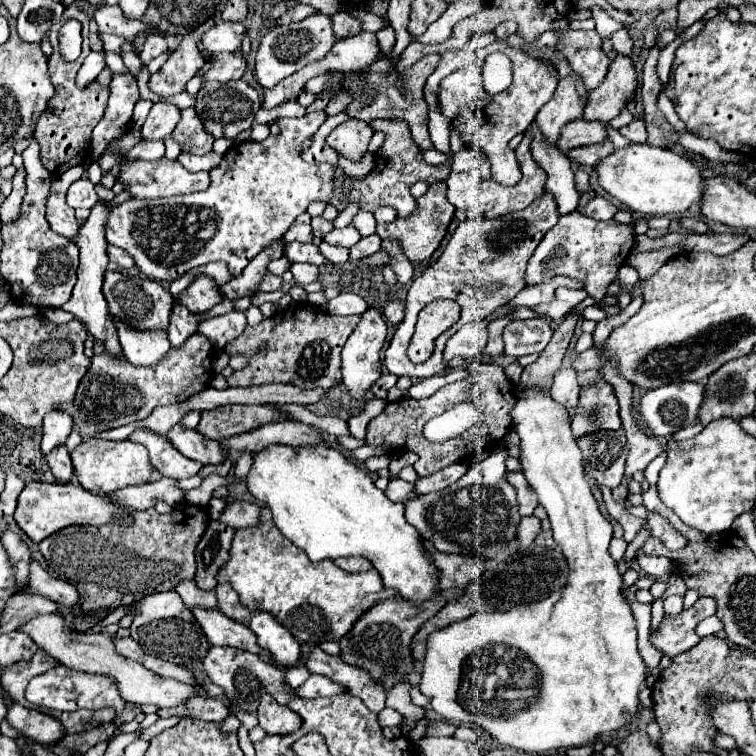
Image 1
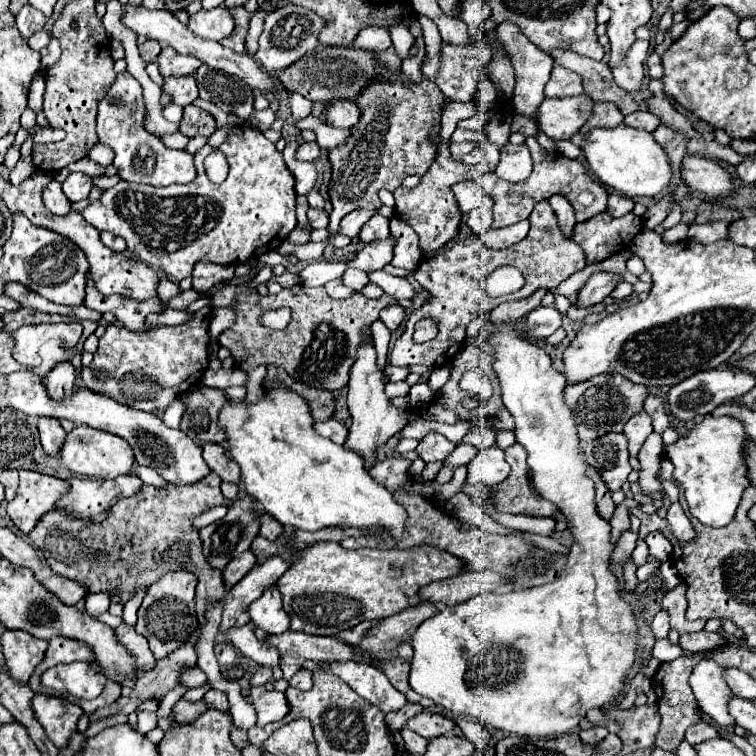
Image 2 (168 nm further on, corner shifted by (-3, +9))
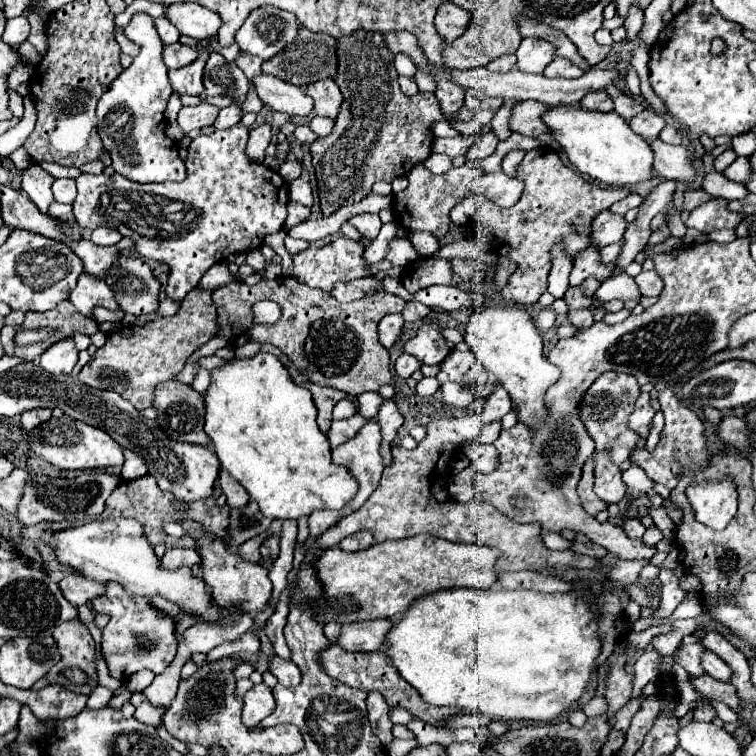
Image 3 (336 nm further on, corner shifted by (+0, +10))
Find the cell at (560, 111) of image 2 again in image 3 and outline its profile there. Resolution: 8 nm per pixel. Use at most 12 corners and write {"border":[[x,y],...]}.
{"border":[[518,103],[510,129],[540,137],[552,133],[542,119],[550,105]]}

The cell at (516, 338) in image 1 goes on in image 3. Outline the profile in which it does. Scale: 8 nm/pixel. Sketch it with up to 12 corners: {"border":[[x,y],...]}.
{"border":[[540,309],[534,323],[540,331],[556,325],[552,309]]}

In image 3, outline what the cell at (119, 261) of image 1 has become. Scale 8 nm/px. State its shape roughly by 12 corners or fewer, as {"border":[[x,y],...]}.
{"border":[[98,227],[90,233],[96,245],[116,245],[122,239],[116,229]]}

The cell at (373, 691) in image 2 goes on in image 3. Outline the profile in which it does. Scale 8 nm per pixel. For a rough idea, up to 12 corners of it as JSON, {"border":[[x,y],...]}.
{"border":[[368,693],[368,717],[382,745],[394,741],[390,705]]}

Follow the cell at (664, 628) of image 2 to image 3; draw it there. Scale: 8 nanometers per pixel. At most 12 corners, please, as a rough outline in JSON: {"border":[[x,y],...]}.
{"border":[[654,647],[644,651],[634,663],[634,691],[642,687],[658,675],[662,655]]}

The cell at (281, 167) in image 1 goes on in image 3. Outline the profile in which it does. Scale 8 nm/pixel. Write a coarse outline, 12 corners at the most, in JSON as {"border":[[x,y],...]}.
{"border":[[242,123],[192,139],[182,183],[76,179],[74,217],[168,265],[208,267],[284,227],[288,185]]}

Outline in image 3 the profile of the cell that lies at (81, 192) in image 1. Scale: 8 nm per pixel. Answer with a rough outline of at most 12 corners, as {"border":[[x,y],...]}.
{"border":[[56,179],[52,193],[58,203],[76,199],[74,179]]}

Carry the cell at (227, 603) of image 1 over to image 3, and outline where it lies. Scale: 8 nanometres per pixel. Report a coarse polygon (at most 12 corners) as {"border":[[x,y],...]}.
{"border":[[262,533],[236,549],[246,561],[260,559],[258,547],[270,533]]}

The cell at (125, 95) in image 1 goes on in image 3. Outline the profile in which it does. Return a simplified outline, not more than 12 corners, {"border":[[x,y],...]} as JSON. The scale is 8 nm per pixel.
{"border":[[154,17],[124,35],[140,55],[96,105],[112,167],[136,183],[184,181],[164,135],[172,87]]}

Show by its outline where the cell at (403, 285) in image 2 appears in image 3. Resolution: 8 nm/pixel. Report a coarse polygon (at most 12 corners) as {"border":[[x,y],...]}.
{"border":[[434,285],[412,295],[428,307],[480,307],[486,297]]}

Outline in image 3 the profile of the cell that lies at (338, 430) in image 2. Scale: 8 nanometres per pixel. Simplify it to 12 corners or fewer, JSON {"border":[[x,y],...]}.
{"border":[[366,419],[332,421],[326,435],[332,449],[352,439]]}

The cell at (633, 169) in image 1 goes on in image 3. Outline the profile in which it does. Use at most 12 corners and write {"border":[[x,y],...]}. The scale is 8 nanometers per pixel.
{"border":[[618,113],[544,115],[580,173],[608,187],[652,179],[652,147]]}

